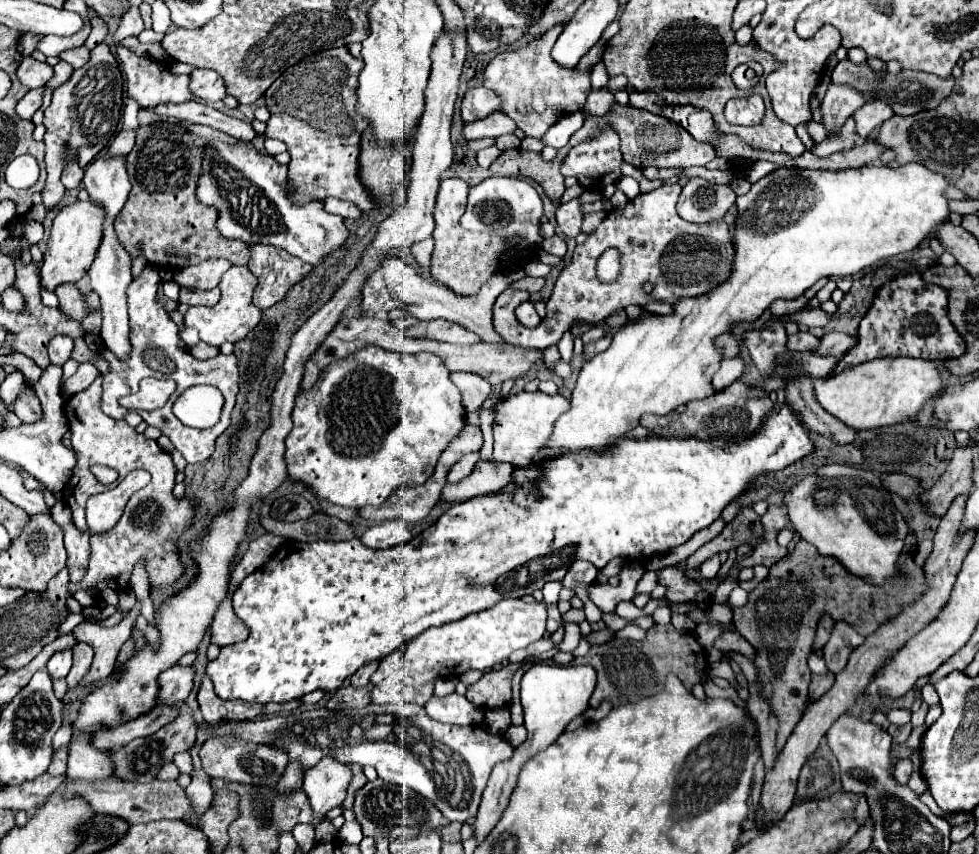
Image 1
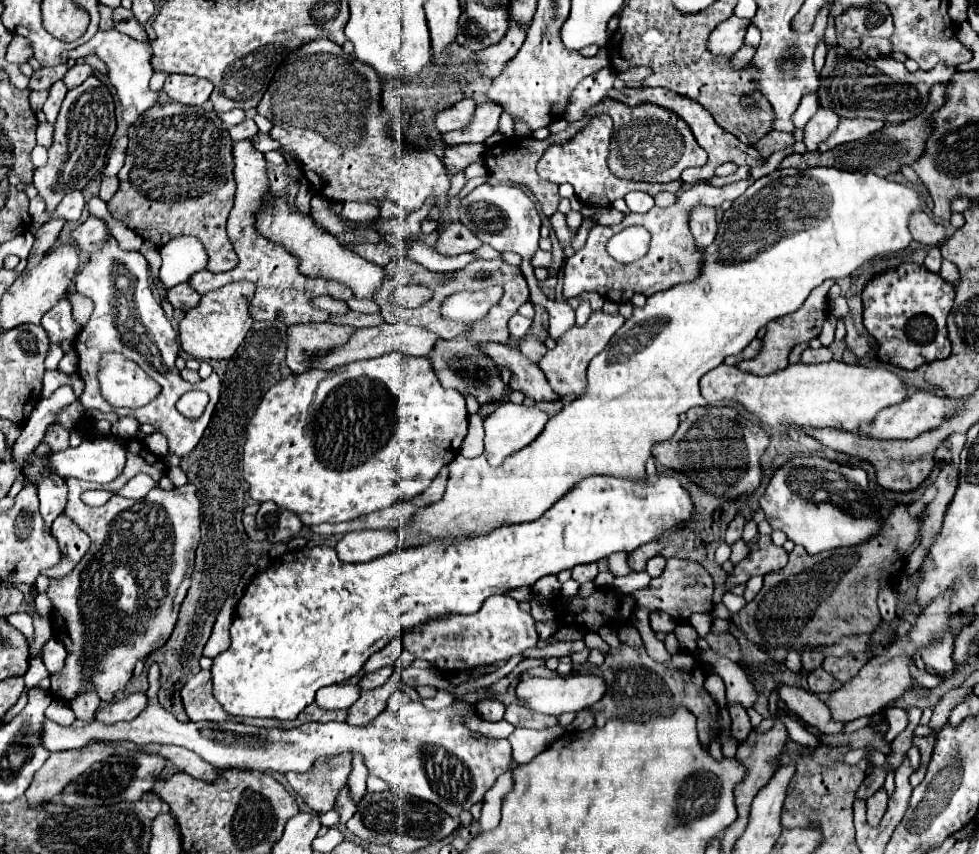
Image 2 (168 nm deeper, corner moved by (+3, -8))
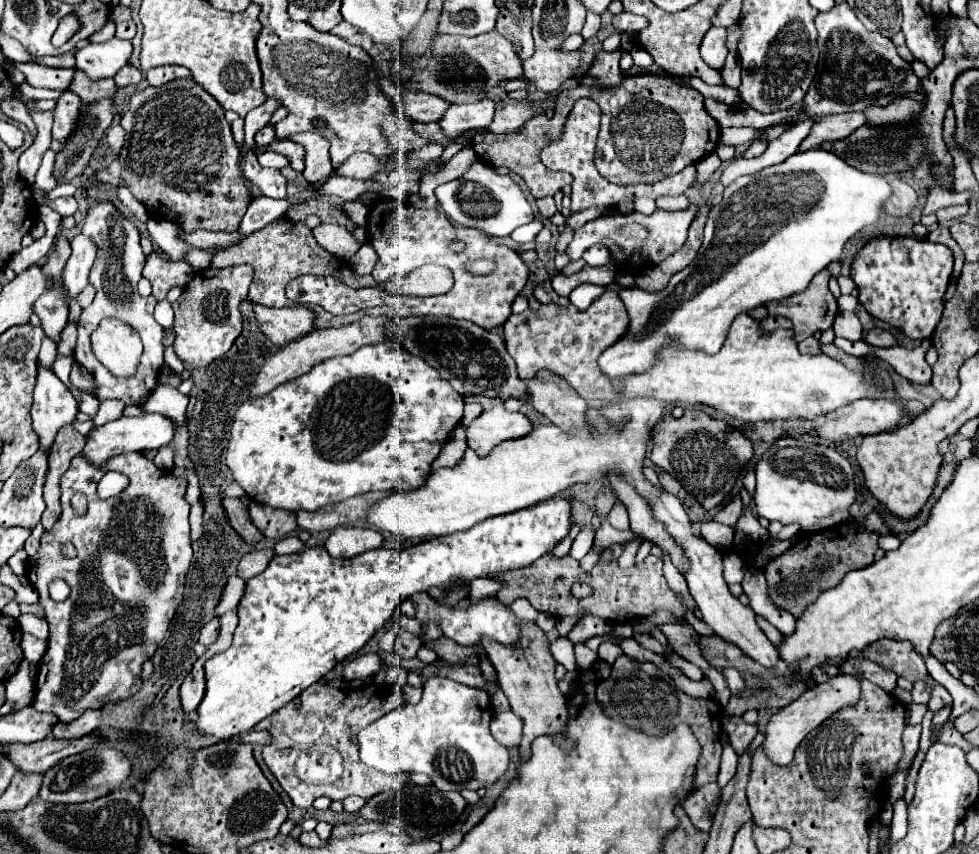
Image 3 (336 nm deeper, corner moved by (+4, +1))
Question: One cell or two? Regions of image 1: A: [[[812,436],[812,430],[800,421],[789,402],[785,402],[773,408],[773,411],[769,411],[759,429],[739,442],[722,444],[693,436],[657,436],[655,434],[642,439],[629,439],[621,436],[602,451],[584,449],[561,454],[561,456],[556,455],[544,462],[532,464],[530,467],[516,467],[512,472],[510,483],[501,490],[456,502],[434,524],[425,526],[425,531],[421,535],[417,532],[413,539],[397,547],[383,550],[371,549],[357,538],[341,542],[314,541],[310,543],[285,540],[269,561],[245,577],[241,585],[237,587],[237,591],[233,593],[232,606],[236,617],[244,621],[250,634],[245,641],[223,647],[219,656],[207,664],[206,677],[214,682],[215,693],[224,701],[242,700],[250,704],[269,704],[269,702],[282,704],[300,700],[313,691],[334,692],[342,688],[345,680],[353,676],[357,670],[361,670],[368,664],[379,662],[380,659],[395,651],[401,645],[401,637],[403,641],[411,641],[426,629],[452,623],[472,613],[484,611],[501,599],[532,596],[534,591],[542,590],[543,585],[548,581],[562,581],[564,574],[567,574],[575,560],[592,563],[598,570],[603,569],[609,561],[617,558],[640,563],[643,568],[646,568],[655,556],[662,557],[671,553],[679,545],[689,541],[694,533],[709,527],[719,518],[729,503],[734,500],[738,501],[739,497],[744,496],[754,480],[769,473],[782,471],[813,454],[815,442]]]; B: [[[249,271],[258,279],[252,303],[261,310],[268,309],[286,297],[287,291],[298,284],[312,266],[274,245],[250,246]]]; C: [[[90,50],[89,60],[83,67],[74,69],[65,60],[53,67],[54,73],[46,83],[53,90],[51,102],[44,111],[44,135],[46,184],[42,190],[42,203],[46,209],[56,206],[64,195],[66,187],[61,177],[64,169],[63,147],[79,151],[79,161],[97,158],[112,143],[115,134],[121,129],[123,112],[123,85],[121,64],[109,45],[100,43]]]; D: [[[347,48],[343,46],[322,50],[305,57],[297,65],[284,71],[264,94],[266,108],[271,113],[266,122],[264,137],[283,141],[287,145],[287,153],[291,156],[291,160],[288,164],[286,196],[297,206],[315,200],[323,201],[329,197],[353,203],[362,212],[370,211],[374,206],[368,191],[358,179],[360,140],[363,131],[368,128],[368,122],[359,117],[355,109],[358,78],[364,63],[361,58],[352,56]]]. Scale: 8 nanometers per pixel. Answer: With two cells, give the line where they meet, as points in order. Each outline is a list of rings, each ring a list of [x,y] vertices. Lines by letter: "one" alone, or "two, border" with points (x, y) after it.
A: one
B: one
C: two, border (74, 69), (68, 78), (54, 90)
D: one

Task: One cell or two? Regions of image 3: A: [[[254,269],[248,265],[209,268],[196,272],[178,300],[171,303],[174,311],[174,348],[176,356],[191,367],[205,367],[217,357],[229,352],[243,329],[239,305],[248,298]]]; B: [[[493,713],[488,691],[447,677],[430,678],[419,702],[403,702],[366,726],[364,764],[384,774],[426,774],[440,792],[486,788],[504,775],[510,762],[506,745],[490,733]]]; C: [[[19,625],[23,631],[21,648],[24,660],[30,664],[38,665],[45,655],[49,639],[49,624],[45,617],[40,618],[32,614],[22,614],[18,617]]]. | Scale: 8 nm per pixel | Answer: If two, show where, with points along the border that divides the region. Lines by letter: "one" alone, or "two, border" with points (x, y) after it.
A: one
B: one
C: two, border (23, 632), (25, 630), (46, 641)

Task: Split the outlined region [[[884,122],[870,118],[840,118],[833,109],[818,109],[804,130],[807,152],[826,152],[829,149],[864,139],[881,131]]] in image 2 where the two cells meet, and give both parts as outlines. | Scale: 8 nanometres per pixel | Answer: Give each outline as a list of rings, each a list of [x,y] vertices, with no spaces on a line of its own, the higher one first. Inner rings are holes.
[[[818,109],[803,127],[803,142],[807,152],[819,151],[818,145],[837,129],[839,120],[840,117],[833,109]]]
[[[840,118],[837,129],[818,145],[820,152],[864,139],[875,131],[881,131],[884,122],[870,118]]]

